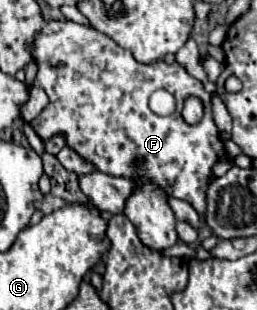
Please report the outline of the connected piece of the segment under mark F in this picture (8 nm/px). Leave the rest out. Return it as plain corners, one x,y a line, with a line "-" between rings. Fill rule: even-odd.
71,20
47,22
39,34
39,40
33,44
33,58
39,62
37,86
43,88
49,96
49,104
31,122
41,140
49,140
53,134
63,132
67,146
79,152
79,156
87,156
87,160
91,160
99,172
133,178
145,184
151,182
167,194
179,200
187,200
197,210
197,214
205,212
205,190
209,184
211,168
215,162
225,158
225,148
219,138
219,130
215,132
211,94
205,92
199,80
189,76
185,68
179,68
179,64
167,64
163,60
159,60
159,64
139,64
131,52
119,48
109,36
-
159,88
169,90
177,100
177,110
171,116
157,116
149,108
149,96
-
189,96
195,96
203,102
203,118
193,126
187,124
181,116
183,102

